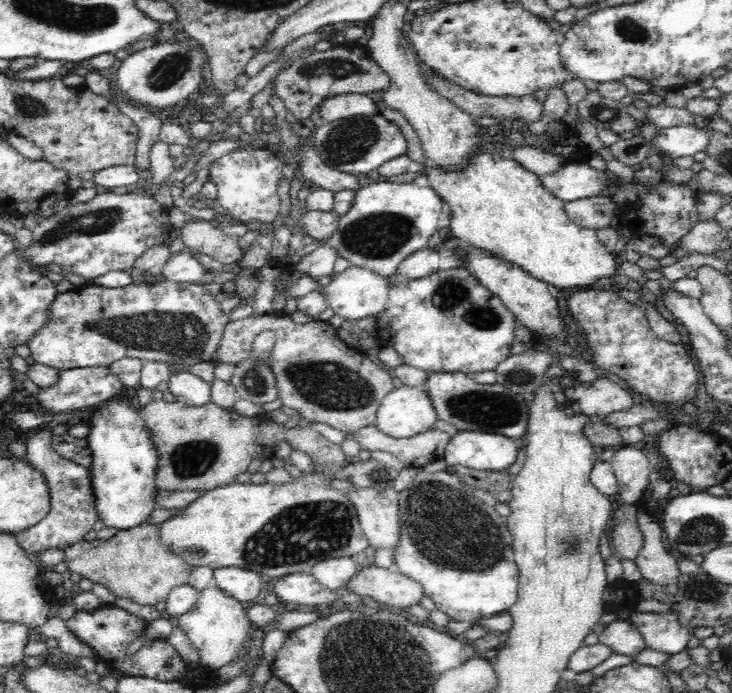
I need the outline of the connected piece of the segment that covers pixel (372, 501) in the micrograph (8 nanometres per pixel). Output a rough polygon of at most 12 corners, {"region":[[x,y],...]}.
{"region":[[354,488],[356,508],[372,548],[400,544],[399,493]]}

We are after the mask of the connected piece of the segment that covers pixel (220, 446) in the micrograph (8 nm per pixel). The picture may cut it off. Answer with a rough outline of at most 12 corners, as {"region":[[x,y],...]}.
{"region":[[208,402],[138,409],[158,491],[232,484],[278,442],[348,463],[310,427]]}

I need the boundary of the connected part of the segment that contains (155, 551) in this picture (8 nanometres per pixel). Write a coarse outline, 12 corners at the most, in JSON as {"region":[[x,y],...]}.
{"region":[[160,523],[80,540],[70,573],[144,605],[193,570],[160,541]]}

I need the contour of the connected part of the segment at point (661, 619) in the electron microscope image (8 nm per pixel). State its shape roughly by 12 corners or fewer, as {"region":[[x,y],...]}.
{"region":[[672,613],[630,614],[648,649],[688,649],[690,629]]}

